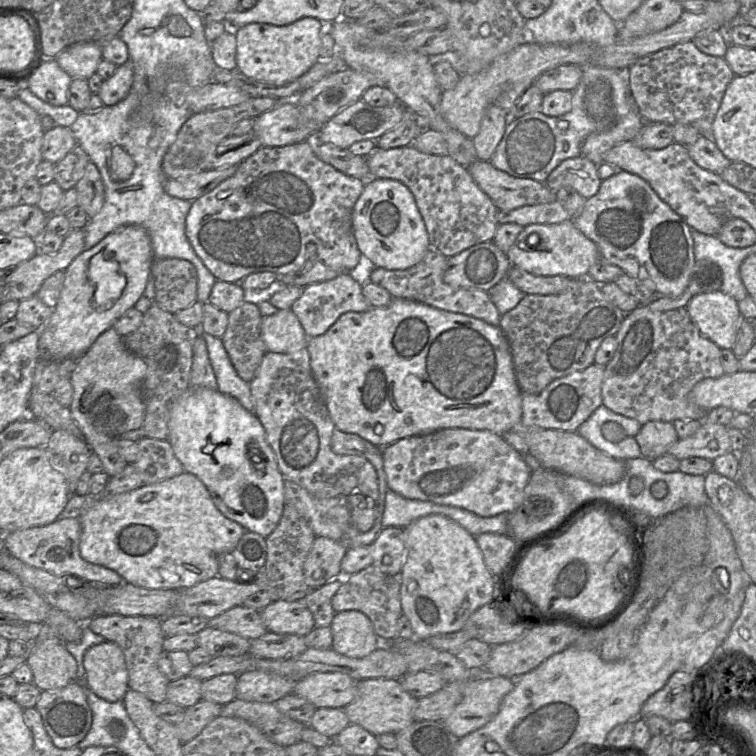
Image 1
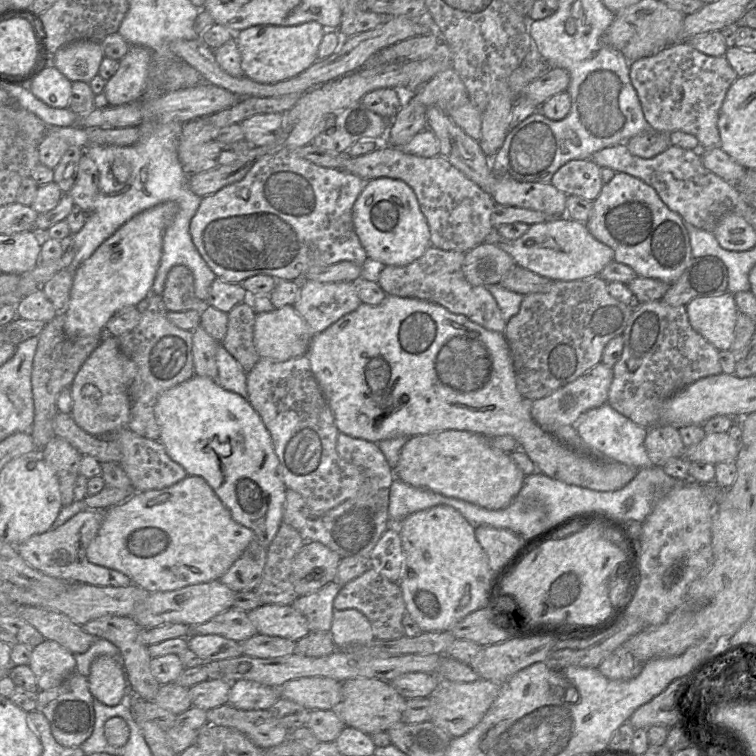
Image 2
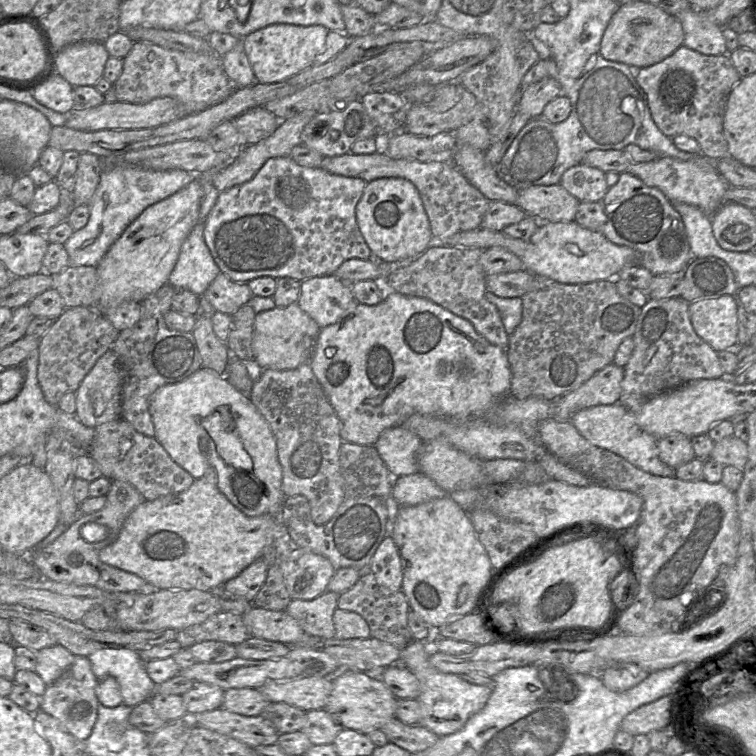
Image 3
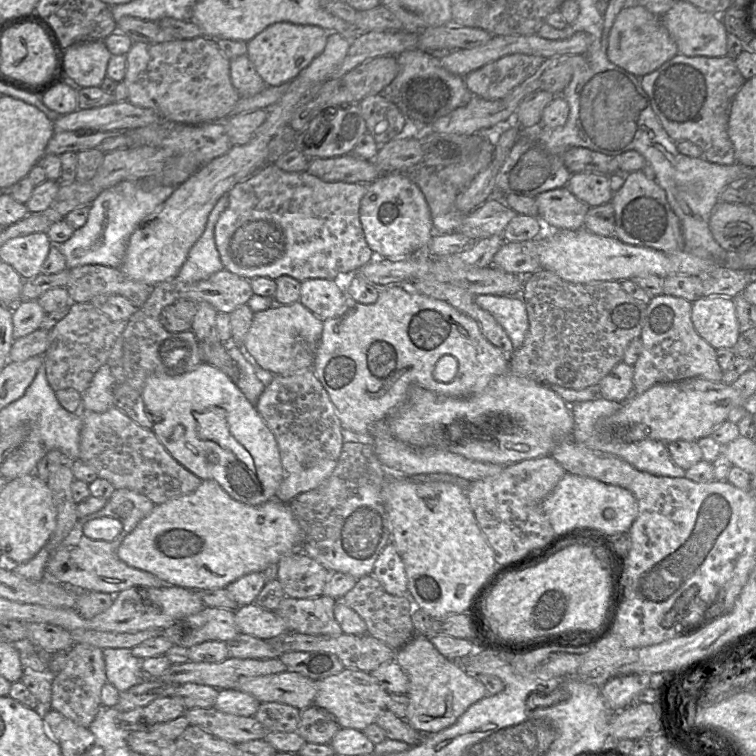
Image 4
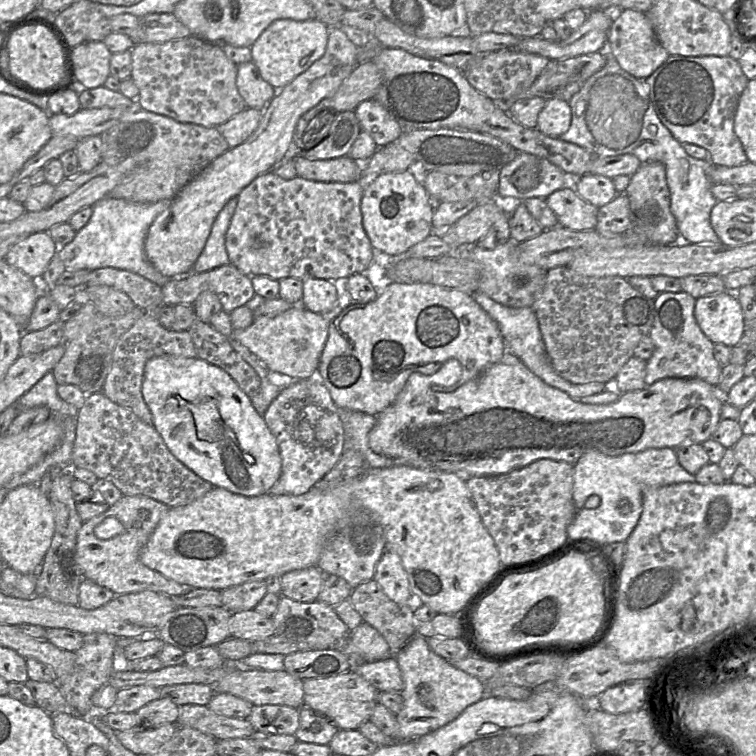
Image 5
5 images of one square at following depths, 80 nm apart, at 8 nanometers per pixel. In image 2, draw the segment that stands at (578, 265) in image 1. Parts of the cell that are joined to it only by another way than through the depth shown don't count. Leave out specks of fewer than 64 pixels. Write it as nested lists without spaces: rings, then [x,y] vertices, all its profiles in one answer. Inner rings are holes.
[[[567,216],[529,226],[529,229],[515,240],[501,237],[494,229],[485,242],[493,243],[506,251],[517,266],[552,281],[571,281],[598,276],[601,270],[614,260],[613,249],[598,241],[584,223]]]

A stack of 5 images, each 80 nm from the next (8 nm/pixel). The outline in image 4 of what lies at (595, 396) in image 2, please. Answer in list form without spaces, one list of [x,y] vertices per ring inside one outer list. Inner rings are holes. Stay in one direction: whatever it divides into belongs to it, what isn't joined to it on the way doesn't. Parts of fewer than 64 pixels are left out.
[[[623,362],[617,364],[597,387],[603,399],[623,403],[633,395],[633,366]]]

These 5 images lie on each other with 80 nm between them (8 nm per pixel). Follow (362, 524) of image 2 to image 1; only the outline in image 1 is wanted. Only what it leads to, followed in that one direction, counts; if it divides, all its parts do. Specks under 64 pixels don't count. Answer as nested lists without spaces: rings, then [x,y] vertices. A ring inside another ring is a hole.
[[[335,428],[331,438],[331,449],[336,455],[358,455],[365,458],[372,464],[377,474],[377,484],[380,487],[382,495],[384,495],[383,500],[385,505],[385,496],[388,487],[383,467],[382,448],[371,444],[356,434],[345,433]],[[284,480],[284,504],[293,505],[305,518],[316,537],[328,537],[345,545],[348,549],[359,546],[370,546],[383,528],[381,515],[376,516],[368,531],[359,531],[350,521],[349,495],[332,498],[317,498],[291,480]]]

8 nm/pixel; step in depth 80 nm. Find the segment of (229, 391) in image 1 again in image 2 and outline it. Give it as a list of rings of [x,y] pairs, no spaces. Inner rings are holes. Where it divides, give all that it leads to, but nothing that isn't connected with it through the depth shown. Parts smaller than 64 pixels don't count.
[[[219,343],[216,351],[218,374],[216,382],[225,390],[236,393],[247,399],[247,372]]]

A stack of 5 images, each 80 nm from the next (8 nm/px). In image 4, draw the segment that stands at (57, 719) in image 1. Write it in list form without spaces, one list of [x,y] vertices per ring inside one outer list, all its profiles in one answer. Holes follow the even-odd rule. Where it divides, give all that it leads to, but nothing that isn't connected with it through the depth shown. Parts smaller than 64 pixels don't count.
[[[74,644],[68,650],[65,667],[51,676],[52,698],[49,708],[74,723],[89,728],[101,706],[101,690],[108,682],[103,649],[86,644]]]

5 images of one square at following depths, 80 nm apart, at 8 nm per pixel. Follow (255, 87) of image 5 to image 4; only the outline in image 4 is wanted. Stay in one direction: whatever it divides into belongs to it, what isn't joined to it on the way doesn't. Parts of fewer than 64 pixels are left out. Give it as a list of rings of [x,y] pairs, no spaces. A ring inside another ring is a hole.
[[[247,55],[237,56],[229,60],[231,82],[240,97],[254,96],[267,86]]]

